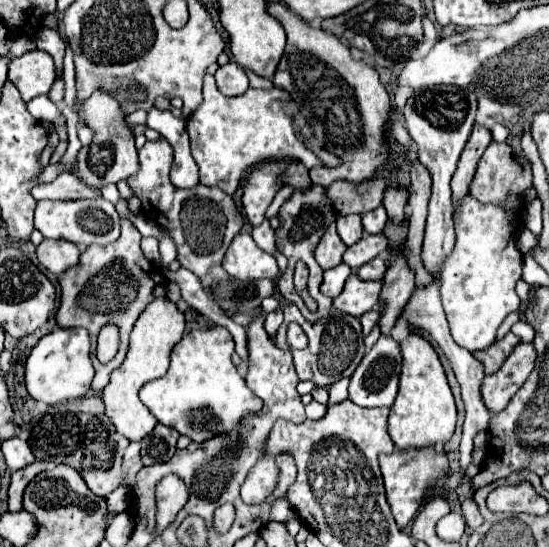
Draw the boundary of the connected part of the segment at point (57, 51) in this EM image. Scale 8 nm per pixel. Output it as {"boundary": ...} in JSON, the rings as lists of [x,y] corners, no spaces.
{"boundary":[[[42,27],[36,33],[36,47],[48,51],[54,61],[56,61],[56,79],[62,79],[62,63],[64,63],[64,41],[60,39],[60,35],[52,29]]]}

